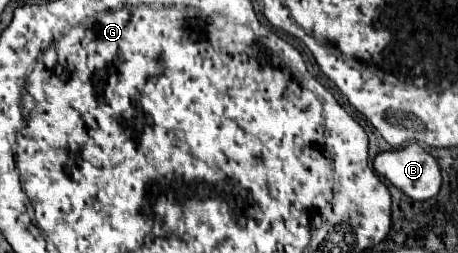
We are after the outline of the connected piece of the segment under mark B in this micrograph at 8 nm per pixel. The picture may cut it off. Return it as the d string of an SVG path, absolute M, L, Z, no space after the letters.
M412 143L402 149L378 153L374 159L374 171L382 175L384 179L388 179L394 187L398 187L402 193L406 193L414 201L426 201L434 197L442 185L442 175L436 159L430 153L426 153L418 143Z

